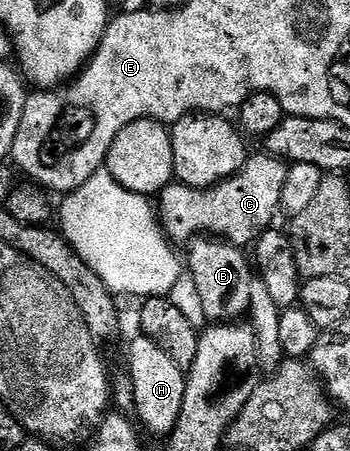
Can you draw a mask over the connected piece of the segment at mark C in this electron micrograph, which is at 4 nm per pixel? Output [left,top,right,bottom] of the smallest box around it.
[156,151,288,247]

